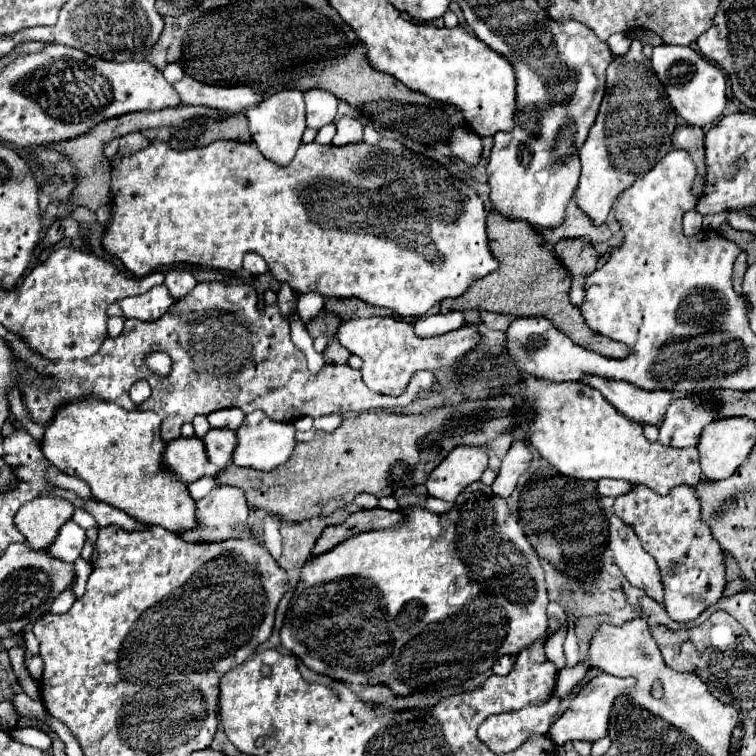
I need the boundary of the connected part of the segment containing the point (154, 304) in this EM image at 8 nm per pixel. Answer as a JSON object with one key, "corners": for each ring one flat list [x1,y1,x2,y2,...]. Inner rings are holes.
{"corners":[[158,285,144,295,126,297,118,301,118,305,126,313,126,317,134,317,140,321,158,321,166,311,170,311,170,307,174,305,174,297,170,295,170,291,166,291,164,285]]}

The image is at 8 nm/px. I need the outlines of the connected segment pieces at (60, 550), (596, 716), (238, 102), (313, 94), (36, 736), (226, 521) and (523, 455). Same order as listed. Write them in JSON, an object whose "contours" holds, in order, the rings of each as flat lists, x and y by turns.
{"contours":[[[68,521,56,541,52,543,52,547,48,547,48,553,56,559,62,559,62,561,76,561,80,557,80,551,86,543,86,531,82,527,78,527,74,521]],[[600,673,596,675,592,681,588,681,584,687,580,687,580,691,572,697,570,701,570,707,564,711,562,717,558,717,552,727,550,727,550,735,552,735,552,741,556,745,564,745,566,741,598,741,602,737,606,737,606,731,608,731,608,719,610,719,610,709,616,701,616,697,620,693,624,693,628,687,632,687,636,681,626,677,614,677,614,675,608,675,608,673]],[[184,77,178,83,174,83,174,89,182,97,184,105,204,105,212,107,224,113,242,113,244,109,262,103,268,95,256,93,254,89,246,85,238,87,216,87,200,83,192,77]],[[310,89,304,91,304,101,306,101,306,113,308,113,308,127,320,129,336,119,336,105,338,99,330,95,330,91,322,89]],[[14,729,12,733,10,733,14,739,18,739,20,743,26,743,26,745,34,745,34,747,38,747,38,749,50,749,50,743,52,743,52,739,44,733,44,731,40,731,40,729]],[[214,487,210,495,196,501,196,519,198,525,190,531,178,531,176,535,188,543,206,543,206,541,224,541,228,537,244,537,246,521,248,521,248,505,246,497,238,487]],[[514,441,510,451,506,453,506,457,502,459,502,467,498,471,498,477,492,483,494,495,504,497,504,499,510,497,516,483,518,483,518,477,528,469,530,461,532,461,532,453,530,453,528,445,522,441]]]}

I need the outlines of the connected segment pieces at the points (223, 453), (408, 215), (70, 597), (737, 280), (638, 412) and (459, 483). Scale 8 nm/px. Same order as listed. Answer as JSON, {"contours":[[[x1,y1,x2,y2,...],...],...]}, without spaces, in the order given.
{"contours":[[[210,429,204,437,204,447,206,447,206,455,208,461,212,465,216,465,218,469,226,467,232,459,232,451,236,445,236,433,234,431,226,431,226,429]],[[154,139,146,149,140,149,134,155,116,153,110,159,110,165,112,165,112,179,110,179,112,217,102,233,102,247,108,255,120,259,124,267,136,277,148,275,150,271,156,271,156,269,168,269,176,265,200,265,208,269,234,273,242,269,242,259,246,253,258,253,268,263,272,277,280,283,288,283,300,295,316,291,324,297,338,297,338,299,356,297,368,305,392,309,402,317,418,317,418,315,424,315,432,305,440,303,442,299,462,295,474,281,498,269,498,261,492,257,488,239,486,239,486,211,476,191,468,187,464,181,452,177,446,171,446,167,438,165,436,161,432,161,430,157,422,153,414,153,406,149,396,139,382,139,378,145,358,143,348,147,302,143,296,157,284,167,266,159,254,143,214,141,202,149,176,151,168,143]],[[76,577,74,578,74,583,70,589,66,589,64,593,60,593,58,595,58,599,52,603,52,607,50,607,50,613,66,613,70,607,72,607,72,603,76,601,76,597,74,597,74,587,76,583]],[[740,253,736,263,734,263,734,291,738,293,742,289,742,277,744,277,744,271,746,271,746,253]],[[588,375,582,383,598,389,604,399,616,407,616,411,634,423,660,425,666,415,666,407,674,401,670,391,644,391,626,381,608,381,596,375]],[[456,447,450,455,430,473,428,495,452,501,470,483,478,481,482,471,488,467,488,453,480,447]]]}

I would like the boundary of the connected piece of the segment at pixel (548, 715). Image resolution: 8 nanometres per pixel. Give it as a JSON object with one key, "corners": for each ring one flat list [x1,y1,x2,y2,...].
{"corners":[[552,695,544,703,530,703,520,711,490,715,478,727,478,739,496,755,510,753,526,743,528,735,544,735,550,727,560,699]]}

